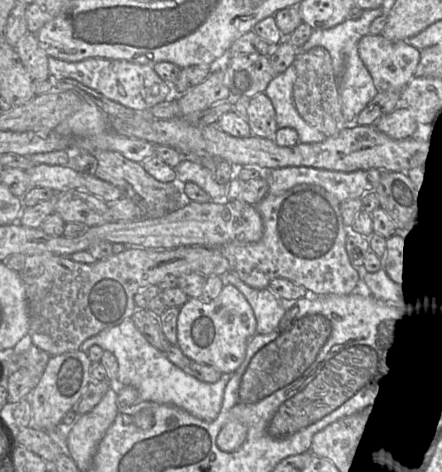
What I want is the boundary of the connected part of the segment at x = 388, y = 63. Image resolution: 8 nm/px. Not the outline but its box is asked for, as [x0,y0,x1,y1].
[358,34,420,92]

